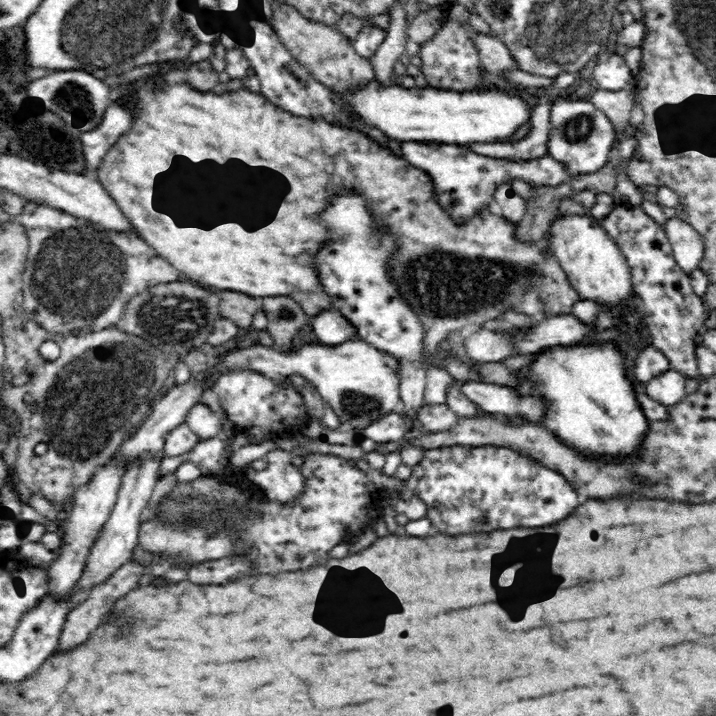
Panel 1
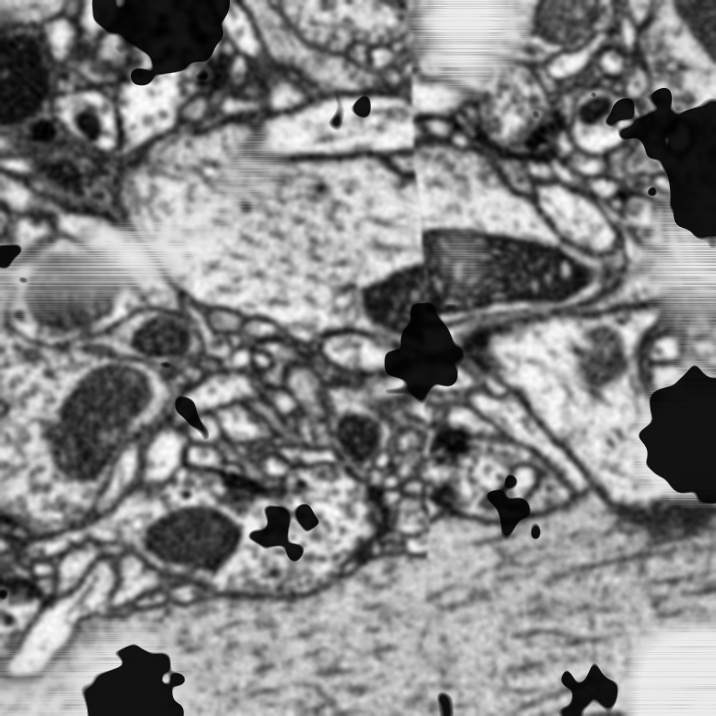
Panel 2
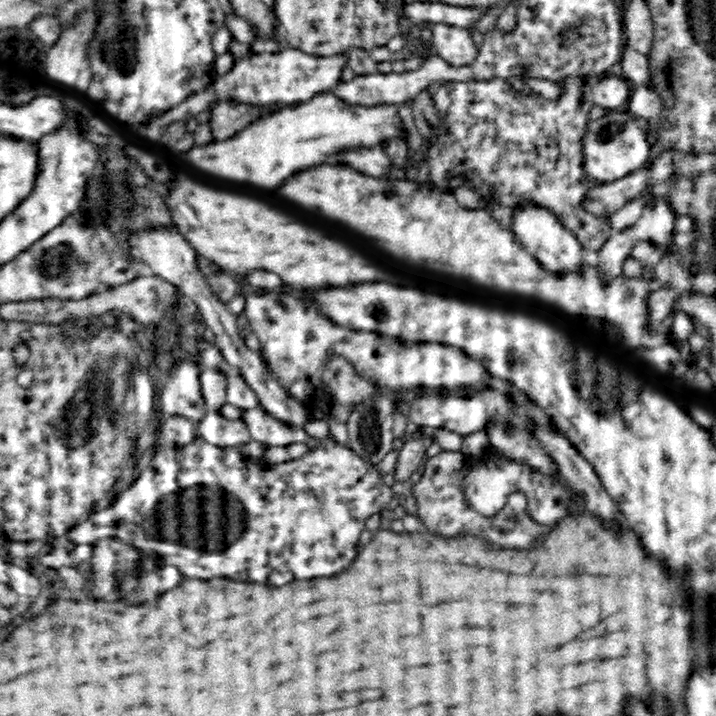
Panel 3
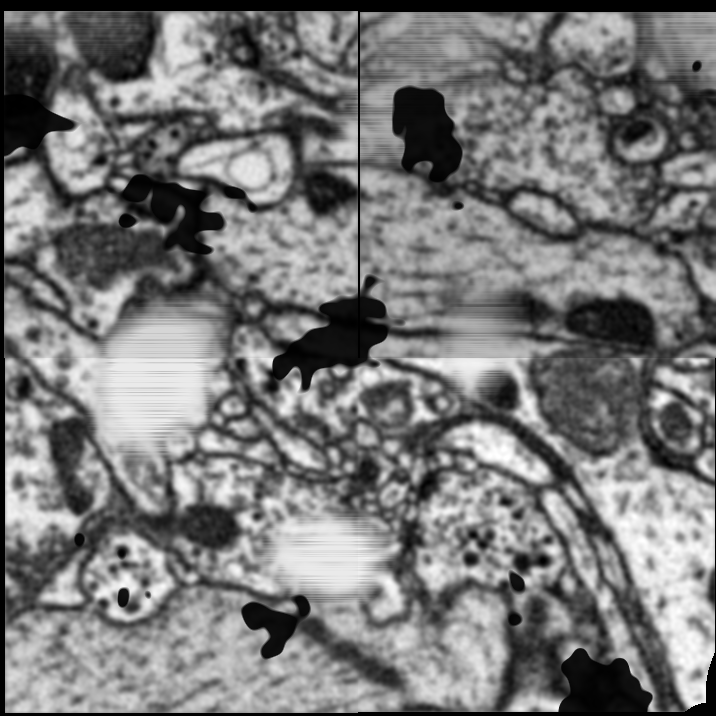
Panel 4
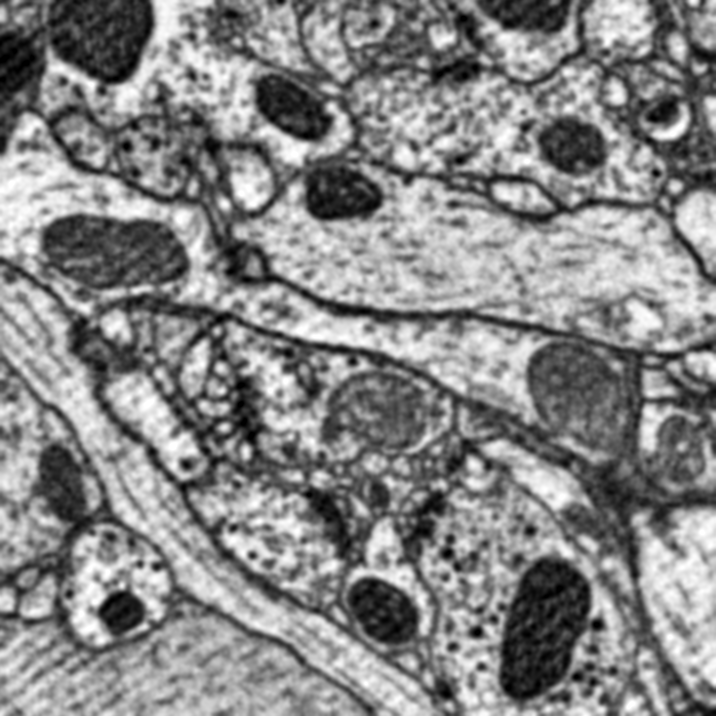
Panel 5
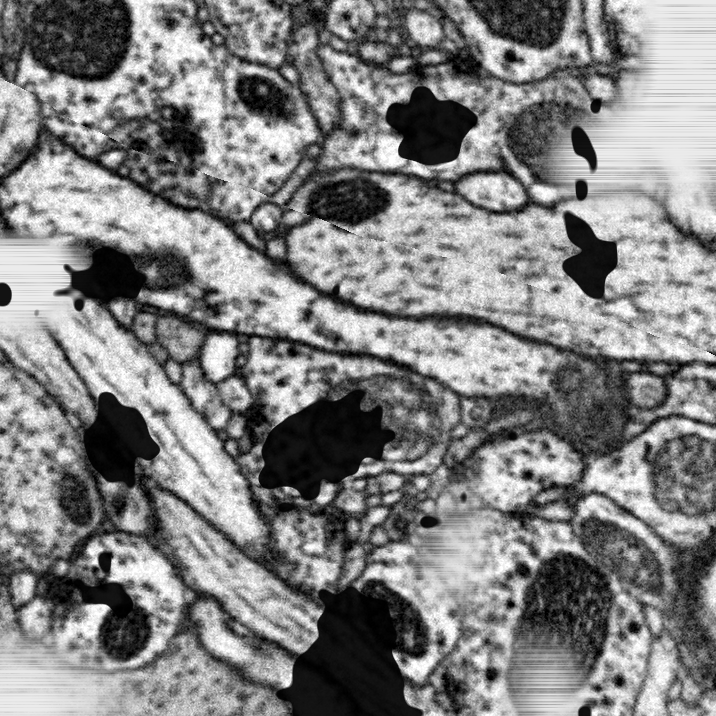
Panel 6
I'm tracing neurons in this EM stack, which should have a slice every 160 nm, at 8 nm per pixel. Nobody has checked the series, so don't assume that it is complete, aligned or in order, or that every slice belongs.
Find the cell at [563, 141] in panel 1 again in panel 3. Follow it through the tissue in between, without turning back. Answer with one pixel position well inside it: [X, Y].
[616, 145]

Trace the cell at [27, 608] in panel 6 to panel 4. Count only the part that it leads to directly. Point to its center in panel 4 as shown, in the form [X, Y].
[63, 592]

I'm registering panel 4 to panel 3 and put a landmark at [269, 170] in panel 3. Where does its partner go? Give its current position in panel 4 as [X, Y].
[283, 157]

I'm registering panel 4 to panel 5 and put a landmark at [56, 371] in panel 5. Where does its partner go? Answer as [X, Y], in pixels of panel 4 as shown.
[61, 368]

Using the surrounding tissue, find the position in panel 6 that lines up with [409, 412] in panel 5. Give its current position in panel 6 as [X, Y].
[423, 418]

